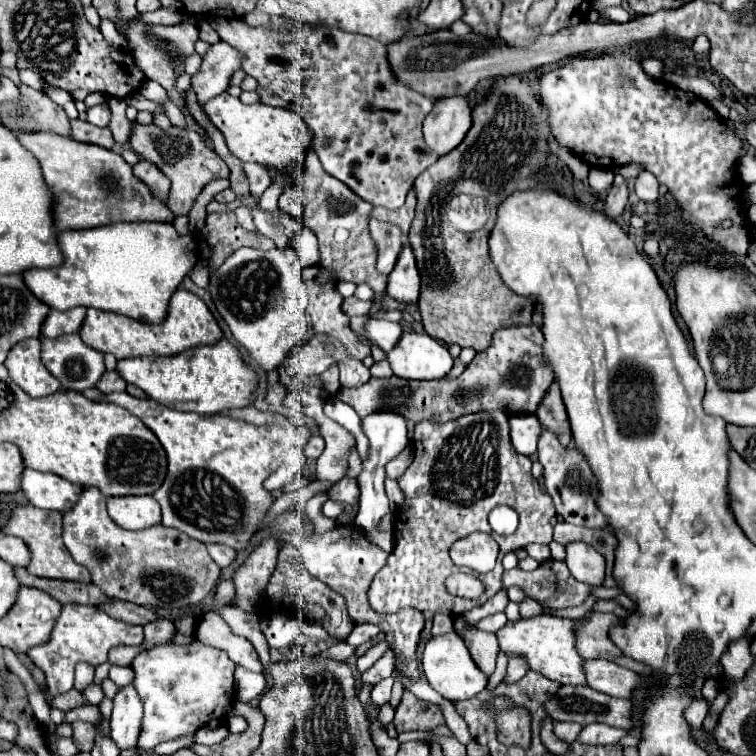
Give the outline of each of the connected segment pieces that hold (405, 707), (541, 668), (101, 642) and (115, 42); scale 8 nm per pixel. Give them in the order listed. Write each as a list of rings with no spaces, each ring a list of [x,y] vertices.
[[[404,690],[402,708],[396,708],[396,716],[394,716],[394,726],[398,732],[432,730],[440,724],[444,724],[444,718],[442,718],[442,712],[436,704],[424,702]]]
[[[534,616],[534,618],[520,618],[508,620],[506,626],[496,630],[496,638],[500,650],[508,658],[524,658],[530,670],[554,680],[558,684],[586,684],[582,672],[582,658],[574,648],[574,628],[576,620],[570,618],[556,618],[556,616]]]
[[[64,604],[56,624],[44,644],[38,644],[28,650],[32,662],[44,672],[46,684],[50,688],[50,698],[74,688],[74,668],[78,662],[86,662],[90,666],[100,666],[108,660],[108,650],[120,644],[140,644],[144,640],[142,626],[126,624],[122,620],[110,618],[96,606],[86,604]]]
[[[102,20],[100,32],[102,32],[104,38],[110,42],[110,46],[114,46],[116,50],[126,50],[126,48],[128,48],[126,40],[120,36],[120,32],[116,30],[116,26],[114,26],[110,20]]]

